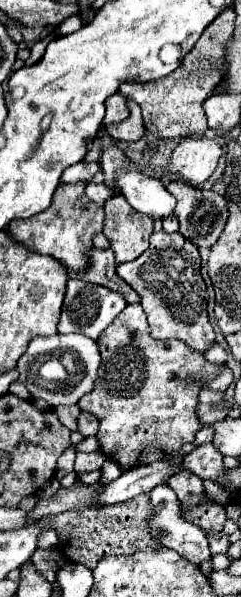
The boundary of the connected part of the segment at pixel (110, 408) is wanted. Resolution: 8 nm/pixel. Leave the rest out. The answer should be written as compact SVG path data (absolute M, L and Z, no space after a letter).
M127 304L125 310L97 338L97 344L99 344L101 356L107 360L101 362L95 388L93 392L81 398L79 408L99 418L101 426L97 432L97 440L99 440L101 452L117 460L125 470L133 466L157 462L157 460L181 462L181 456L179 456L181 446L191 442L195 434L201 430L201 422L195 416L195 406L197 406L197 396L201 392L201 386L193 386L193 382L185 382L185 378L189 378L189 374L201 374L201 378L209 378L209 374L213 374L213 370L219 370L221 366L207 362L203 354L189 350L185 342L155 340L151 336L147 316L141 304Z

